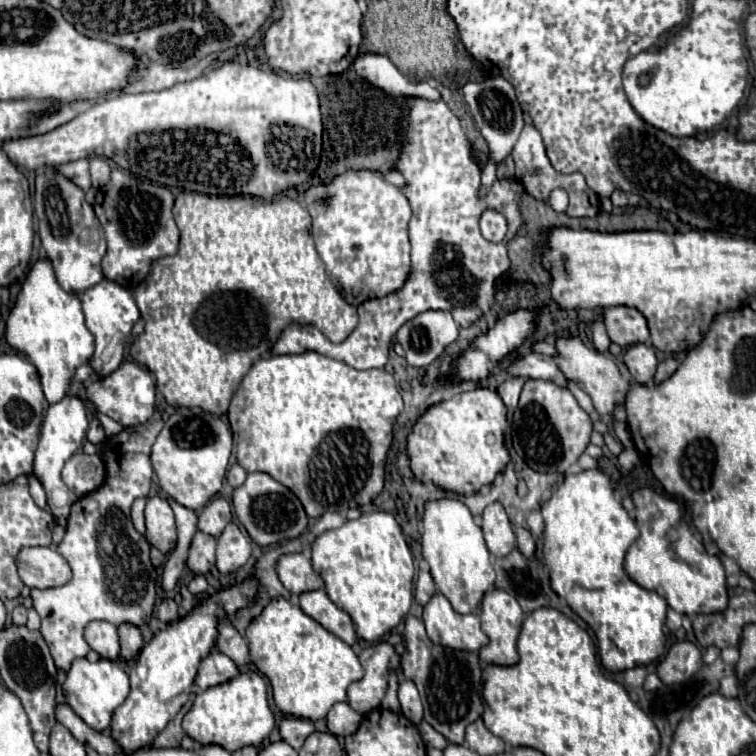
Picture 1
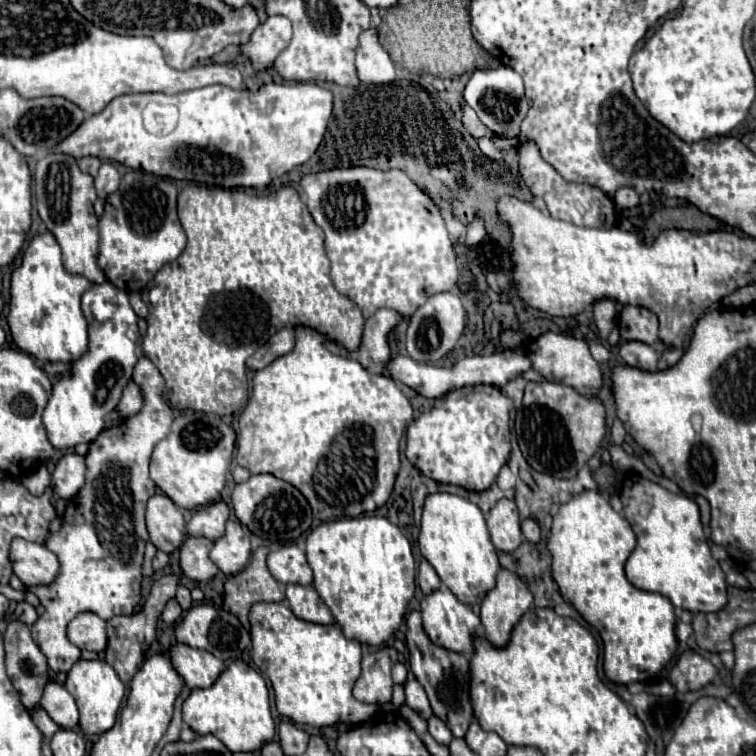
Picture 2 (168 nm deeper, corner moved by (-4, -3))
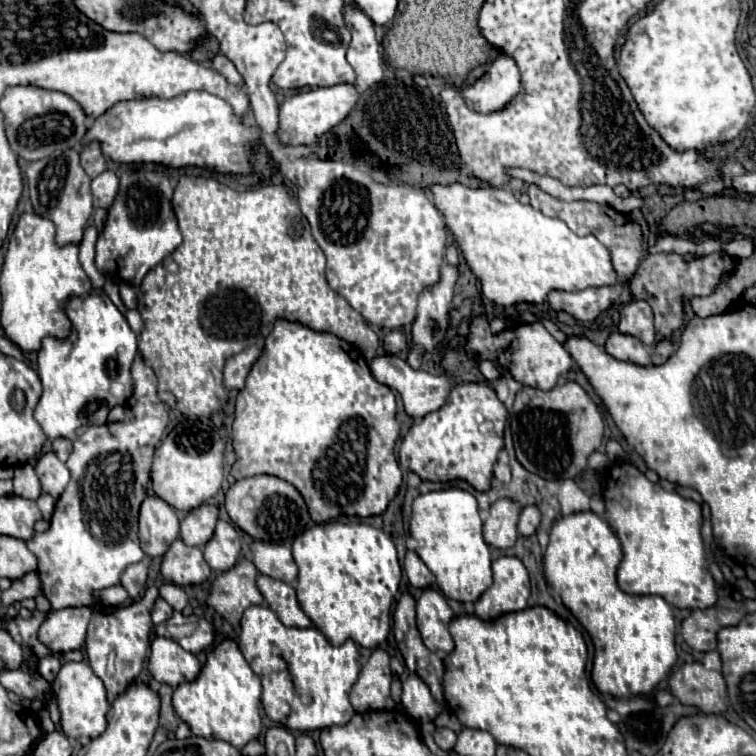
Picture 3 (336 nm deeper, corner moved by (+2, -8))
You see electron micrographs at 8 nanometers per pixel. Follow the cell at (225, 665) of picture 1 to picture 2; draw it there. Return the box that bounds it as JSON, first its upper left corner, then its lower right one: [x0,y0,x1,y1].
[168,643,224,689]

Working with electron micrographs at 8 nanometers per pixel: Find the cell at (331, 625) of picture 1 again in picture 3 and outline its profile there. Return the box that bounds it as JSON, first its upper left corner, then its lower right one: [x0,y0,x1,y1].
[258,574,312,628]

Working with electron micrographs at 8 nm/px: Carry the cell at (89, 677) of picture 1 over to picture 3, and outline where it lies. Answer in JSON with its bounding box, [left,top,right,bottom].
[54,660,110,740]

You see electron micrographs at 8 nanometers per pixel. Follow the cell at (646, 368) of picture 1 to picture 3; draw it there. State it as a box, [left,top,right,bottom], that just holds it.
[604,332,650,366]

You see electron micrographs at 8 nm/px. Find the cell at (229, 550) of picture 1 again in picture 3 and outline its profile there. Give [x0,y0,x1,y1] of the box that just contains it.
[204,520,240,572]

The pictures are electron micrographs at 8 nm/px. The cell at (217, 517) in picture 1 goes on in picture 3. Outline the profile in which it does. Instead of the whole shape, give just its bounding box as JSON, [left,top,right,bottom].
[180,504,218,548]

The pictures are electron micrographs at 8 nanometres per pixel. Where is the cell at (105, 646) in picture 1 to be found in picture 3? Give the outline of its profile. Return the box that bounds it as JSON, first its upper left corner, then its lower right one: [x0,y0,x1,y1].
[38,608,90,652]

